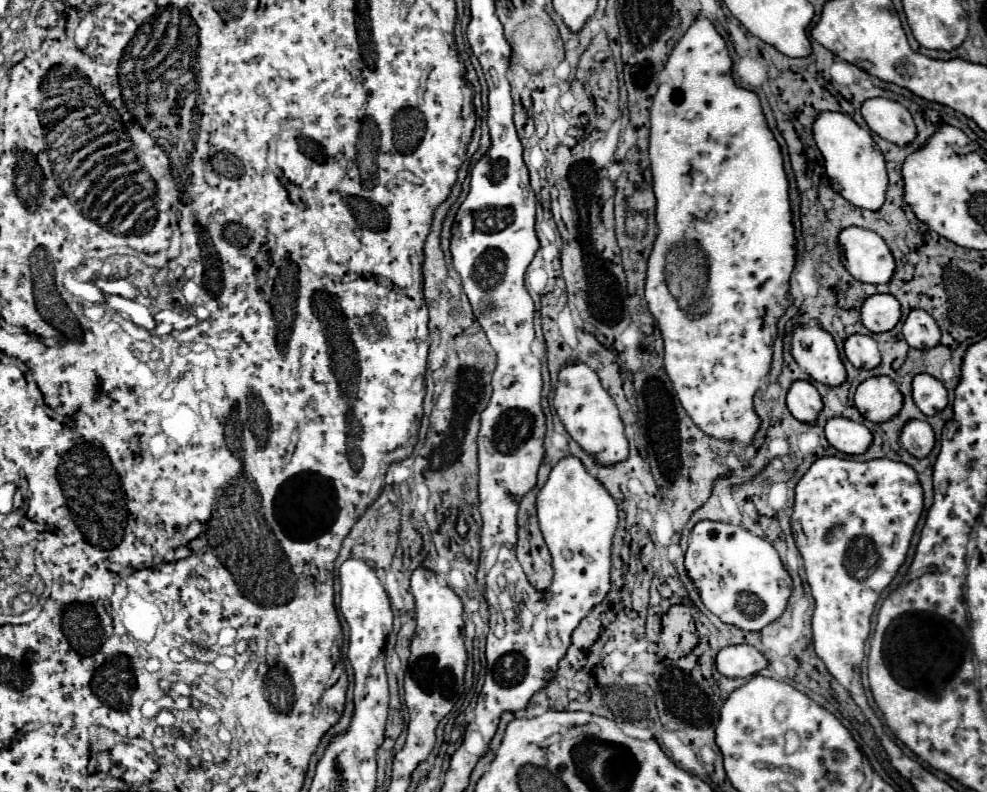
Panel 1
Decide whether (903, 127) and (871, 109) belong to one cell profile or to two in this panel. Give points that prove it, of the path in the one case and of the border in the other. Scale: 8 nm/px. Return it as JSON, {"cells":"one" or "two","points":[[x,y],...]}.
{"cells":"one","points":[[887,115]]}

